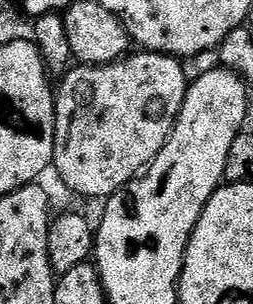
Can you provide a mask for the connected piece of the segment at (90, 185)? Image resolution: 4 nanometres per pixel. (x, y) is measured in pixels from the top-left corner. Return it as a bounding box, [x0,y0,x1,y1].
[54,50,190,201]

